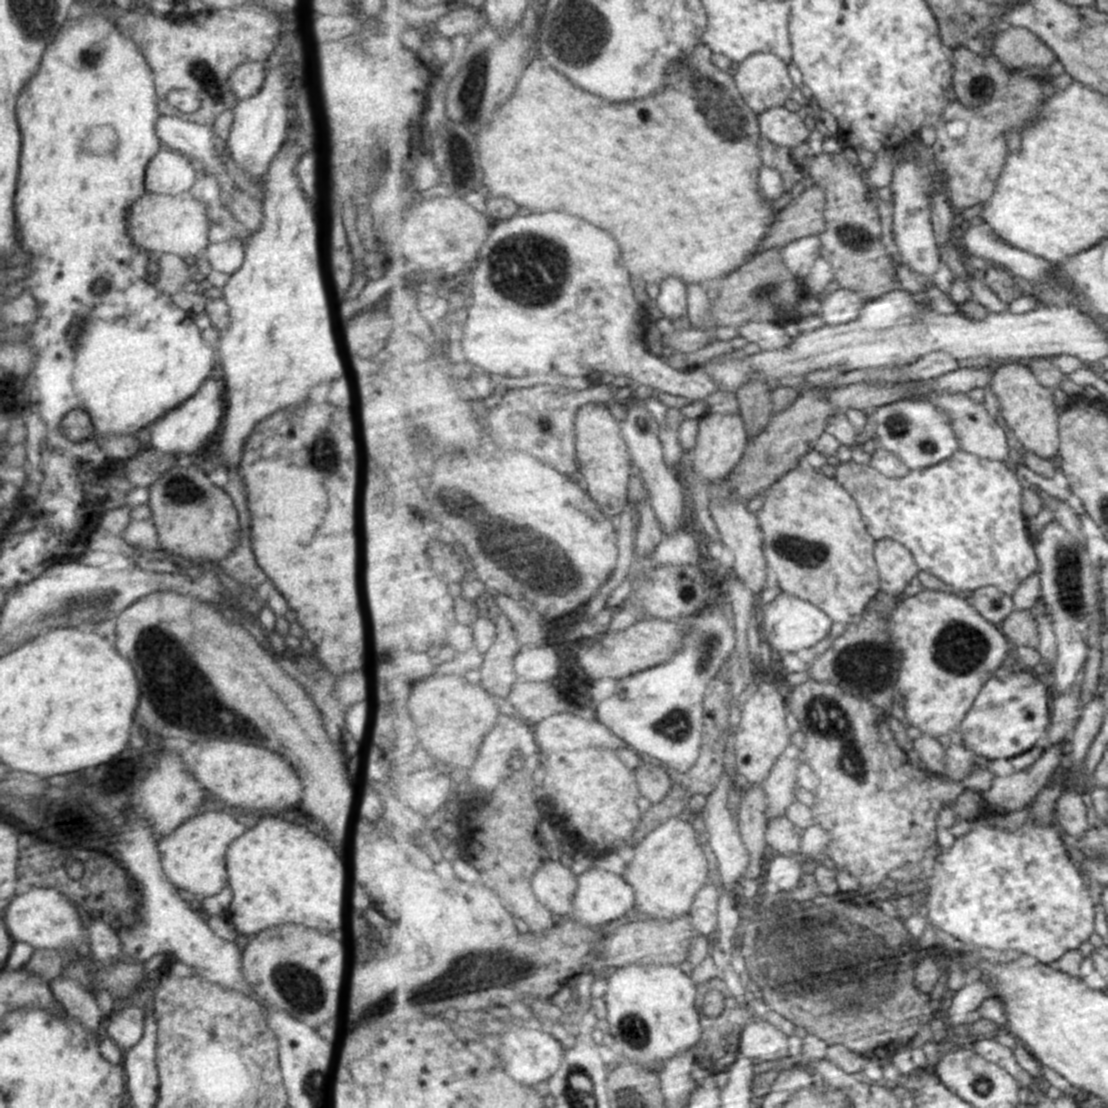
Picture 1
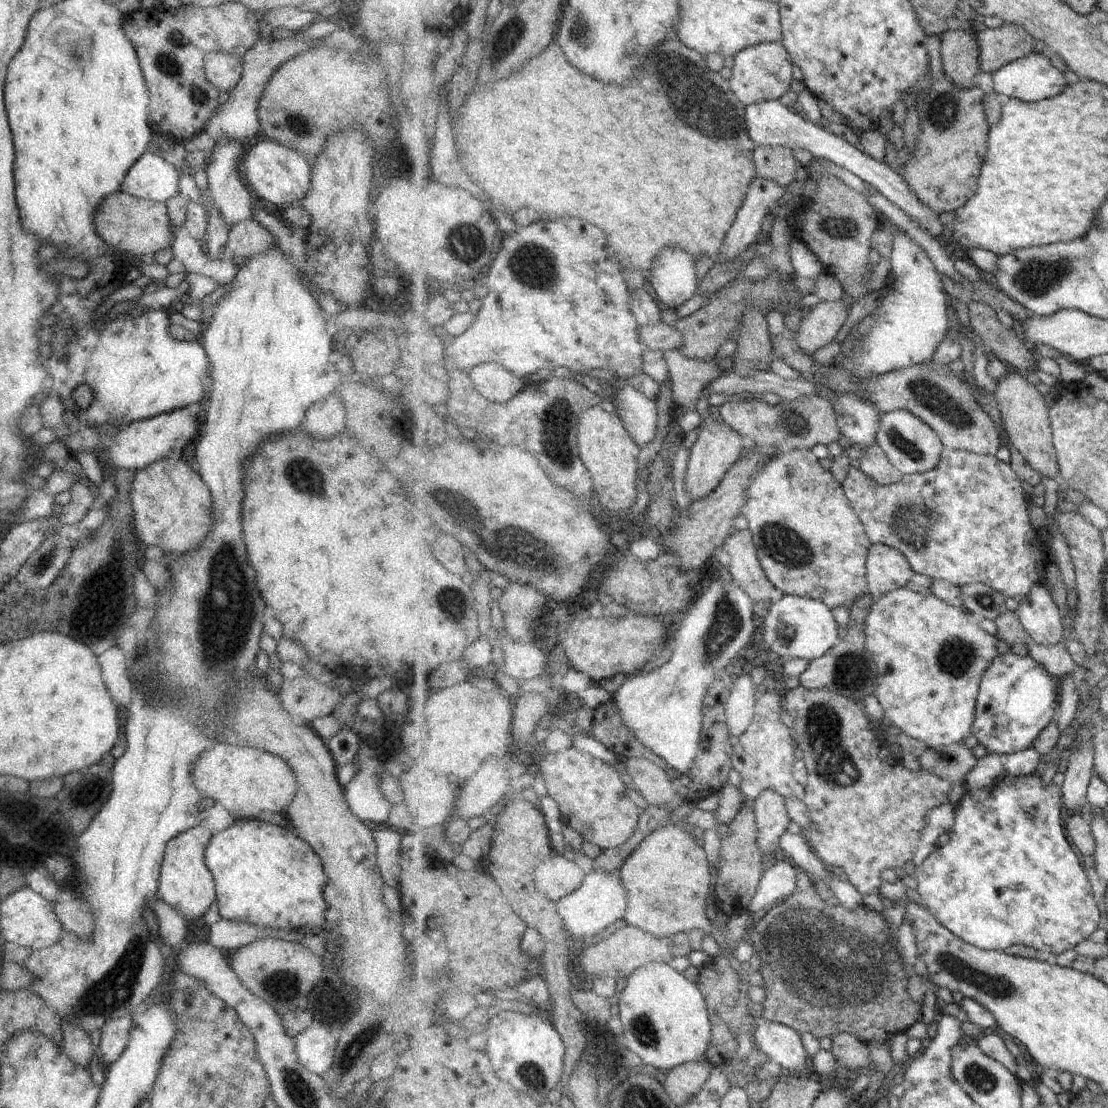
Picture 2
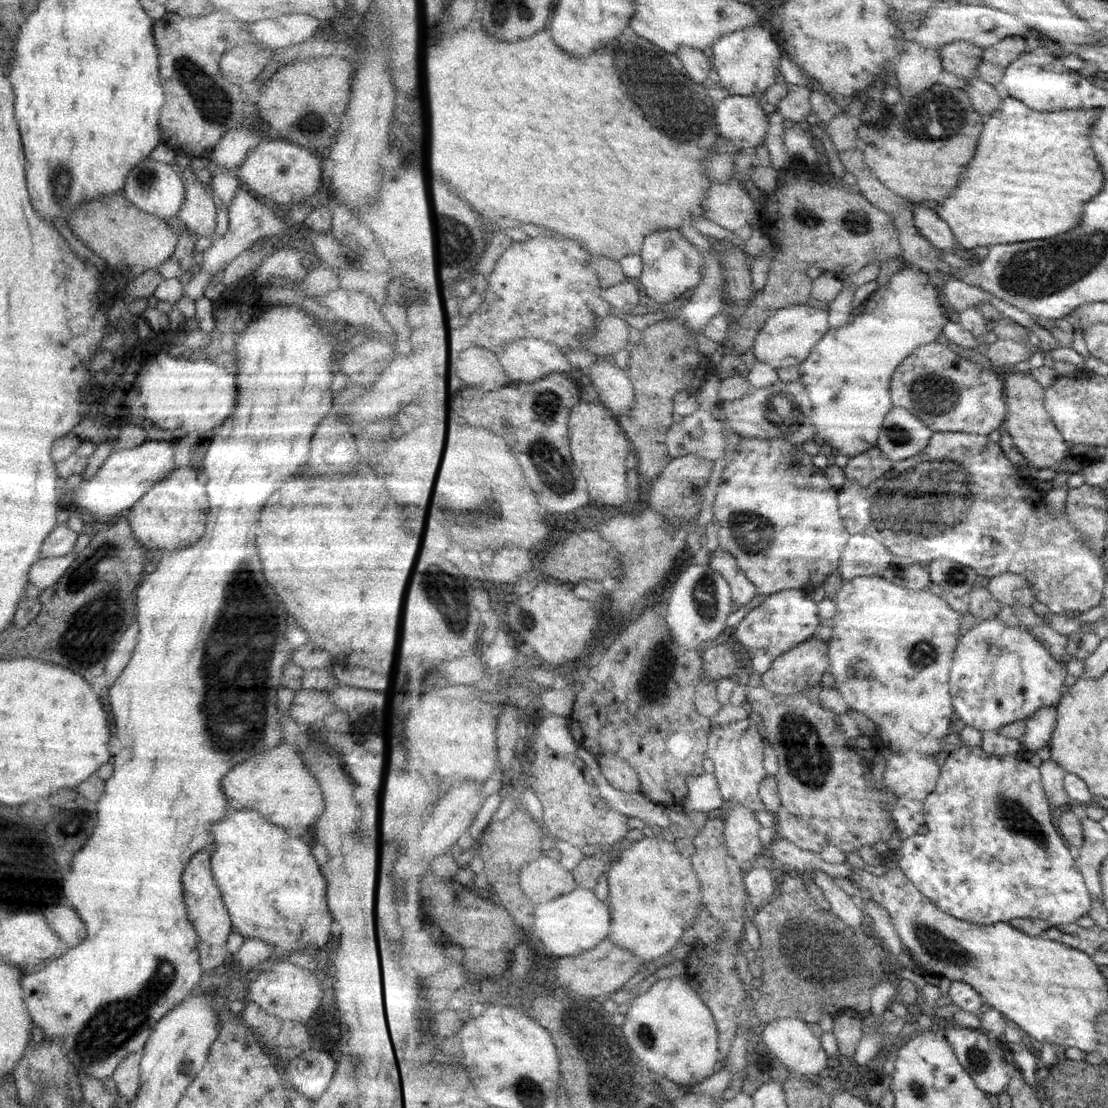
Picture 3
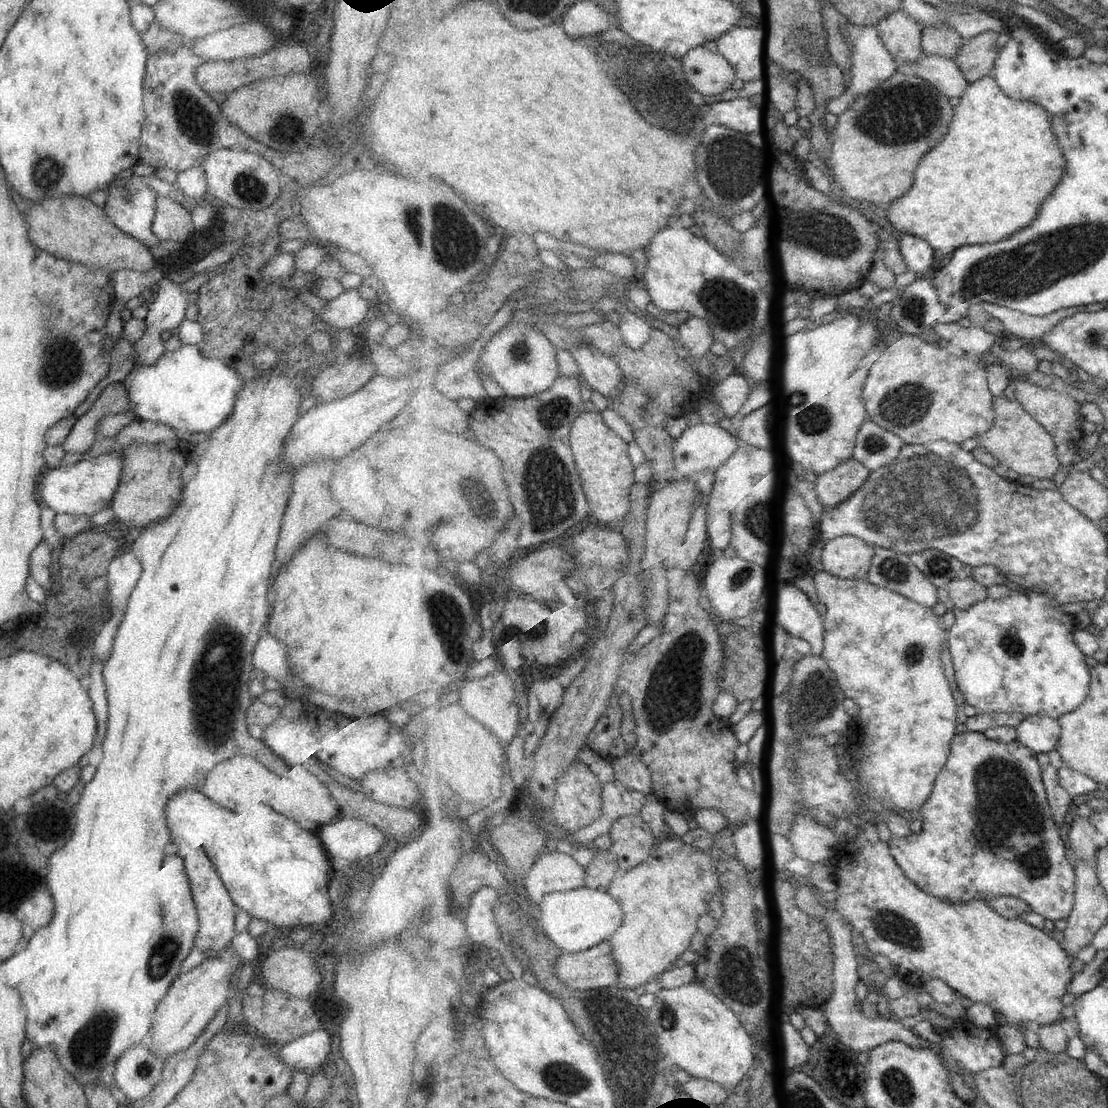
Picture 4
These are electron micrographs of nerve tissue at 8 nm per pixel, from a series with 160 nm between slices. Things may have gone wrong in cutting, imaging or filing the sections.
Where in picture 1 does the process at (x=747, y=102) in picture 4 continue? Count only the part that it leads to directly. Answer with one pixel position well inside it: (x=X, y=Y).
(x=779, y=125)

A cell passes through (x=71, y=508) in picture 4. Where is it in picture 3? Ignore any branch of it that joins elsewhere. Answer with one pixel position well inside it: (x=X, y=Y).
(x=127, y=475)

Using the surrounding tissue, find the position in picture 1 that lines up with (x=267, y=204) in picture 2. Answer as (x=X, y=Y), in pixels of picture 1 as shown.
(x=290, y=204)

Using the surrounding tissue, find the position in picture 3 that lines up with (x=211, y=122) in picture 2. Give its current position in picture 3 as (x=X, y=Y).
(x=231, y=126)

